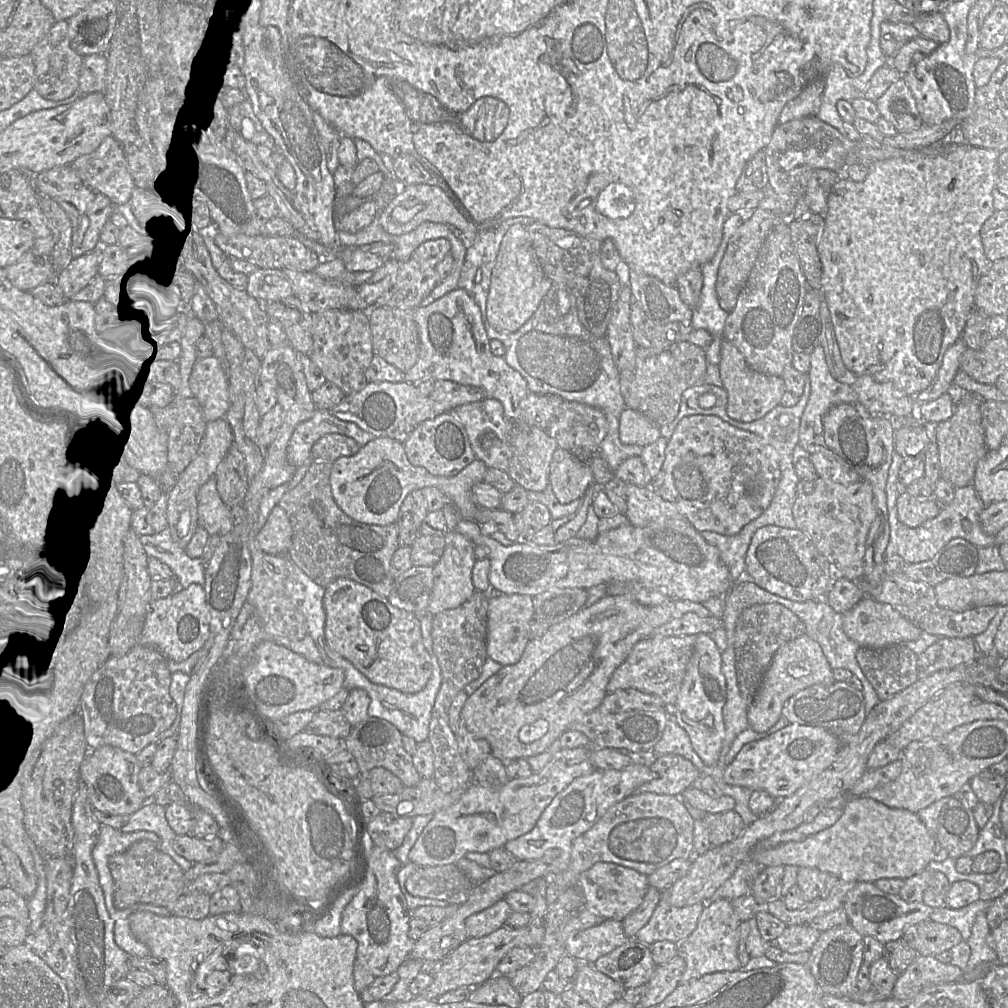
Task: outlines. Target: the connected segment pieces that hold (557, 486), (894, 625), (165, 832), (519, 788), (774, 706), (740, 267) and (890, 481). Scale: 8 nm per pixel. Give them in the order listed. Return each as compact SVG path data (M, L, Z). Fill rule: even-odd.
M557 448L550 466L549 484L561 504L582 499L593 483L589 461L582 461L567 450Z
M865 596L855 607L843 614L843 630L859 647L871 649L915 641L923 632L891 605L879 602L871 596Z
M146 800L138 811L130 815L128 823L121 828L121 831L124 833L154 832L160 838L159 850L169 855L184 872L194 864L177 854L172 848L172 840L176 837L176 834L166 820L164 806Z
M592 747L561 749L553 754L550 762L538 773L528 778L512 779L498 790L490 790L477 783L471 783L461 798L453 805L437 811L432 820L425 826L416 843L408 854L409 862L420 867L442 866L456 864L469 852L489 853L491 850L503 847L507 842L530 832L545 808L554 797L562 792L572 781L580 776L586 776L595 771L590 760Z
M805 634L785 643L774 654L764 682L748 706L750 728L756 732L766 732L781 718L782 709L790 697L812 685L830 685L833 682L833 669L817 641Z
M757 208L752 217L744 222L731 236L719 266L716 281L718 301L725 311L730 313L734 309L738 296L755 265L761 247L777 221L778 216L776 214Z
M895 450L893 460L888 471L886 494L887 494L887 508L889 520L889 543L885 550L885 556L892 555L901 556L907 564L914 564L924 562L934 558L934 556L951 540L955 538L962 538L976 546L990 547L996 545L995 536L986 534L981 527L979 515L986 507L983 501L978 496L973 485L956 488L954 499L947 505L941 505L940 513L933 519L926 521L916 528L910 528L904 525L898 518L897 512L897 498L900 493L898 484L898 472L900 466L904 462ZM963 520L968 520L970 523L970 530L966 531L963 526Z

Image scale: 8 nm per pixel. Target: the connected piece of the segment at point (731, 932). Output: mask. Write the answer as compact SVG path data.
M727 899L716 900L704 907L695 930L679 944L679 955L686 962L680 984L714 972L733 972L741 969L737 953L740 923Z

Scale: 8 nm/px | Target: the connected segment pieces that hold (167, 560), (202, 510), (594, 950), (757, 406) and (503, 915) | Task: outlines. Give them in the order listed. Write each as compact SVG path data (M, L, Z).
M168 527L160 533L139 537L147 556L167 565L177 576L180 588L188 588L191 584L204 585L207 564L202 557L190 558L185 549L173 541Z
M214 477L203 484L197 493L198 502L198 526L202 526L211 536L218 534L224 536L233 529L230 519L230 508L220 498Z
M605 920L601 924L570 936L566 954L580 962L594 964L600 957L628 942L623 924L617 920Z
M728 340L721 341L721 360L718 364L723 387L727 391L726 411L729 417L740 422L762 418L781 403L786 391L781 376L767 375L752 369L743 354Z
M503 899L491 907L475 913L466 919L466 930L470 938L481 938L503 927L513 912Z

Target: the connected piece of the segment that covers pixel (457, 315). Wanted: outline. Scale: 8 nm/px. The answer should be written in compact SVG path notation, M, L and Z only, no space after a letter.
M457 288L427 306L418 307L415 321L420 354L415 365L404 374L405 382L418 384L423 379L451 380L482 388L486 398L501 402L507 418L522 421L519 403L530 392L528 383L504 357L492 353L480 307L465 289Z

